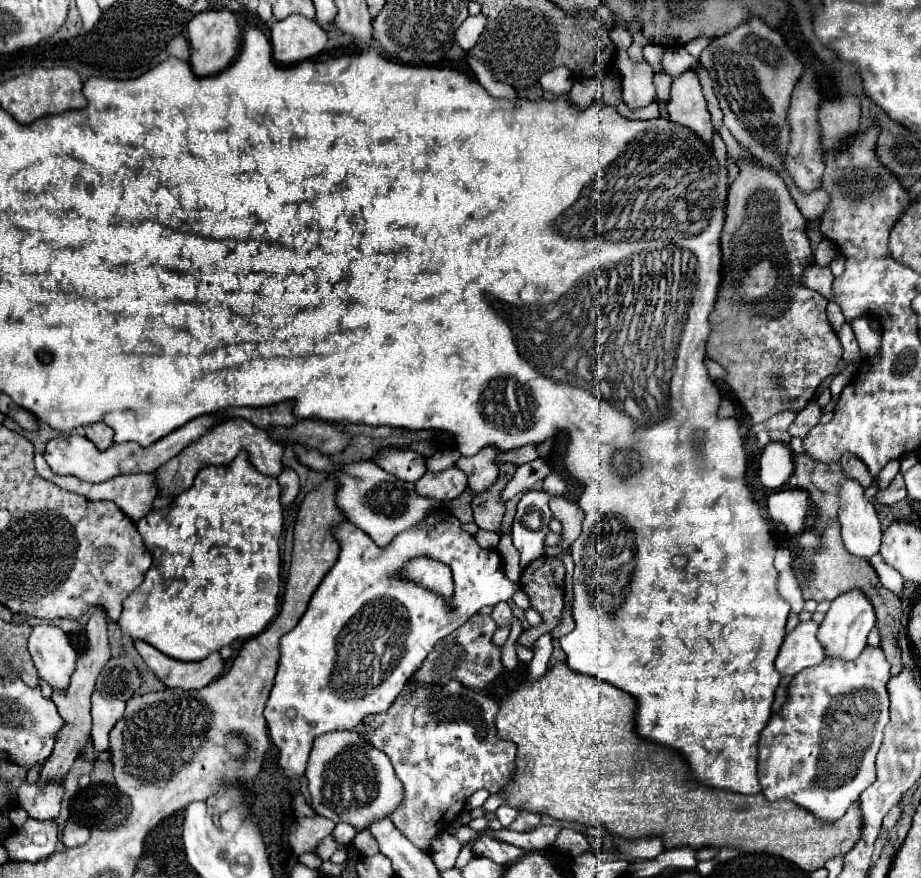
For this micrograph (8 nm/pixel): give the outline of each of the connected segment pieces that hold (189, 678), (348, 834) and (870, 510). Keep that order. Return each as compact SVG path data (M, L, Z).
M135 640L135 648L141 654L147 668L167 686L167 688L181 688L181 690L201 690L209 682L213 682L221 670L223 660L219 654L209 654L199 662L175 662L167 658L147 642Z
M337 824L335 826L335 830L333 830L333 838L335 840L339 840L341 844L349 844L353 838L355 838L355 834L357 834L359 830L355 830L355 826L347 826L347 824Z
M843 476L839 482L839 524L845 548L863 558L871 558L881 546L881 524L871 500L865 498L865 488L859 482Z

